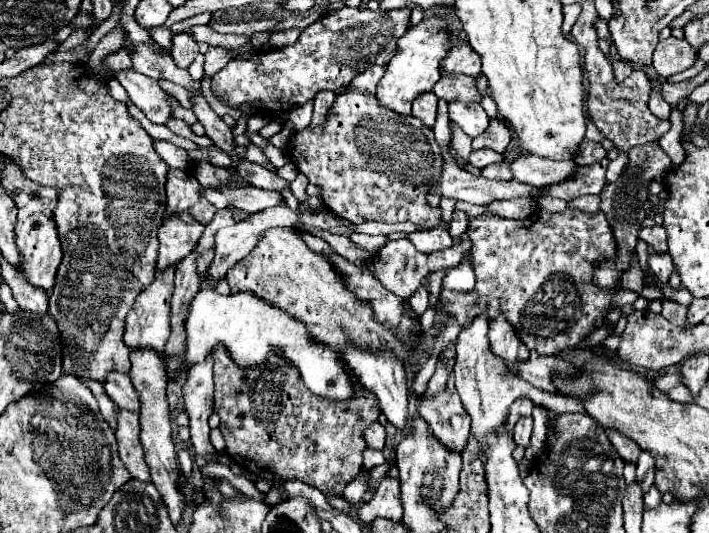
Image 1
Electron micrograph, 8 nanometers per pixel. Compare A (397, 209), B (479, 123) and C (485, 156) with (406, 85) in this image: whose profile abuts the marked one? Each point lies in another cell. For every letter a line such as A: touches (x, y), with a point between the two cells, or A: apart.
A: touches (389, 108)
B: apart
C: apart

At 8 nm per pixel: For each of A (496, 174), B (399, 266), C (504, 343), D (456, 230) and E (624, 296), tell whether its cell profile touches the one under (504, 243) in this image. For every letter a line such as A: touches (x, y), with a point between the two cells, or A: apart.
A: apart
B: touches (470, 241)
C: touches (513, 328)
D: touches (467, 227)
E: touches (612, 297)

